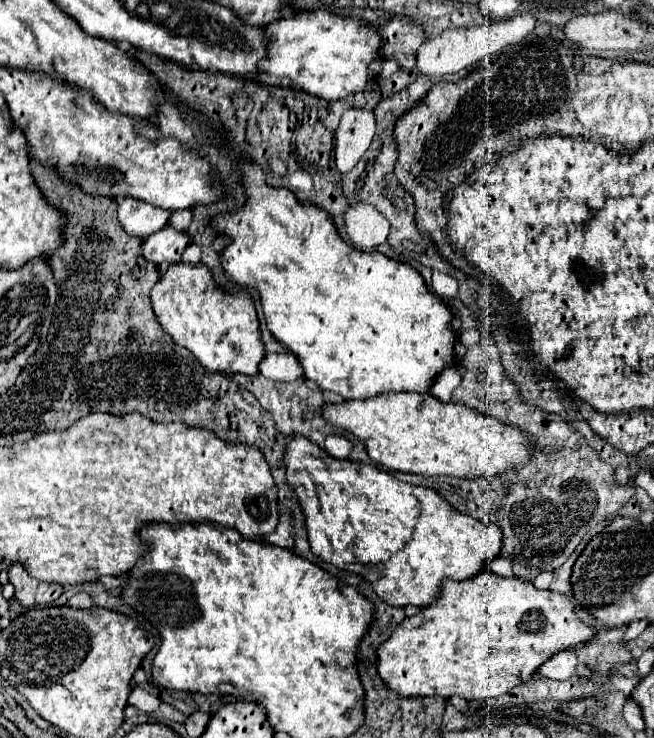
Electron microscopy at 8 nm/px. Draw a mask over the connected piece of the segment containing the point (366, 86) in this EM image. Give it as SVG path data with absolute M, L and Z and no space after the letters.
M314 10L314 12L298 12L292 14L290 18L272 22L264 28L268 32L268 38L272 40L268 44L268 58L260 62L260 72L276 76L276 78L290 78L296 86L300 86L304 92L324 98L324 100L340 100L346 98L348 94L354 92L370 92L376 90L376 78L370 70L370 64L380 60L380 36L378 32L370 26L364 24L358 18L346 18L346 16L336 16L326 10Z

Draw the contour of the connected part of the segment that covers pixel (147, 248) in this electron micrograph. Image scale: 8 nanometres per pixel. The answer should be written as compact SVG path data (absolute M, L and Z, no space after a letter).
M166 224L162 230L146 238L142 246L142 256L164 270L166 266L182 260L182 252L188 244L190 244L190 238L186 232L178 232L170 224Z

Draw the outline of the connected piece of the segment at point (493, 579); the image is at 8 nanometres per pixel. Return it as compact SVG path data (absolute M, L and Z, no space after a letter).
M490 568L482 570L478 576L474 578L468 578L464 582L456 582L456 580L444 580L442 582L442 594L440 598L430 604L428 608L422 608L416 616L410 616L406 618L398 628L396 632L390 636L390 640L386 640L382 644L382 648L378 650L378 674L382 676L382 680L386 682L386 686L398 694L404 694L404 696L442 696L442 698L452 698L458 696L460 698L466 698L466 700L486 700L486 698L498 698L502 694L506 694L508 690L512 690L514 686L522 684L522 682L528 682L536 672L538 668L550 658L554 656L556 652L562 652L570 646L578 646L578 644L584 644L588 642L592 636L596 634L596 630L588 624L584 624L576 614L574 614L574 604L564 596L564 594L558 594L558 592L552 592L552 590L538 590L534 588L532 582L522 582L518 578L502 578L498 574L494 574Z

